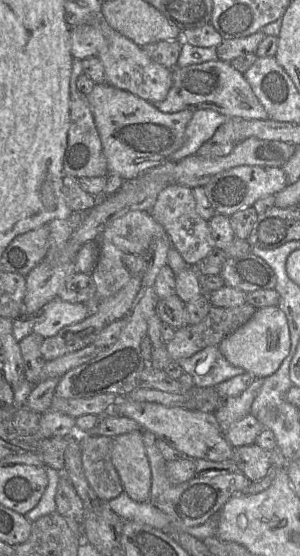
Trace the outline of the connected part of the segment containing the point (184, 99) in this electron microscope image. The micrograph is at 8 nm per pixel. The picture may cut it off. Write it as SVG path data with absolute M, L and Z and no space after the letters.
M220 59L197 63L172 69L172 86L162 102L153 104L164 113L183 110L196 111L210 109L227 116L229 119L269 119L268 113L260 103L244 75L231 66L230 62Z

